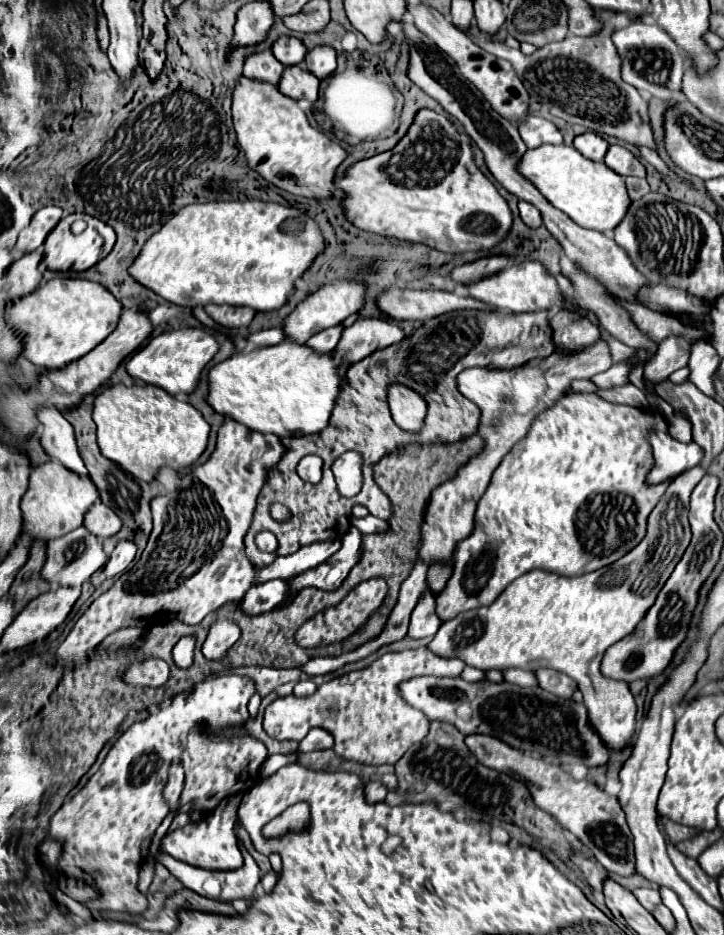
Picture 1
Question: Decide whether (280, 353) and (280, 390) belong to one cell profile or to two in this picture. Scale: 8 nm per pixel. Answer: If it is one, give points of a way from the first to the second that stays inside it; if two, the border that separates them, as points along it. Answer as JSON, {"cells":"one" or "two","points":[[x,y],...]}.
{"cells":"one","points":[[273,372]]}

